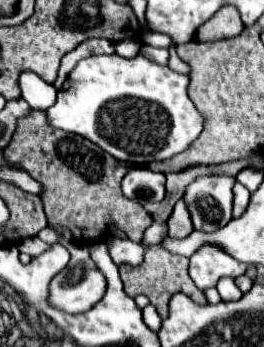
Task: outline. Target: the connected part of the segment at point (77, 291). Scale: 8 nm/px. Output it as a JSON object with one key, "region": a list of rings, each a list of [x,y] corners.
{"region":[[[50,225],[58,233],[58,243],[62,244],[70,252],[70,261],[66,265],[64,271],[60,271],[52,285],[50,285],[50,305],[66,311],[66,313],[82,313],[88,311],[90,307],[94,307],[94,303],[100,301],[100,297],[104,297],[106,293],[106,279],[102,275],[102,271],[94,265],[94,261],[90,259],[90,253],[87,246],[80,246],[72,242],[72,237],[67,229],[57,229]]]}

